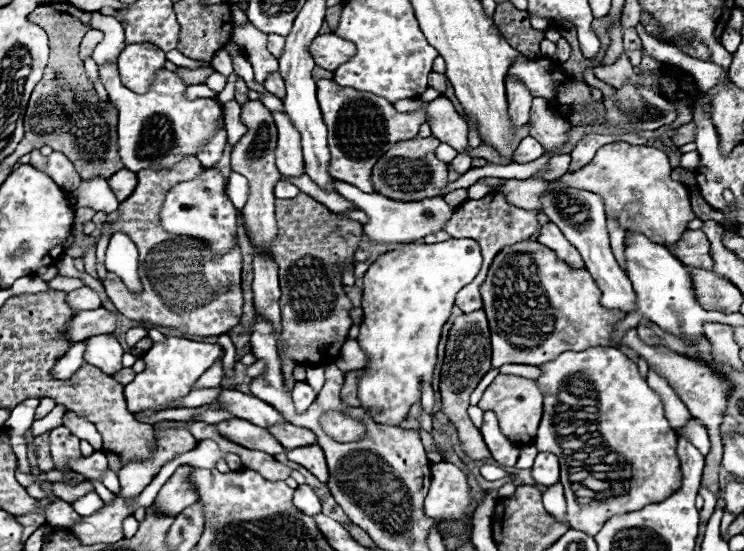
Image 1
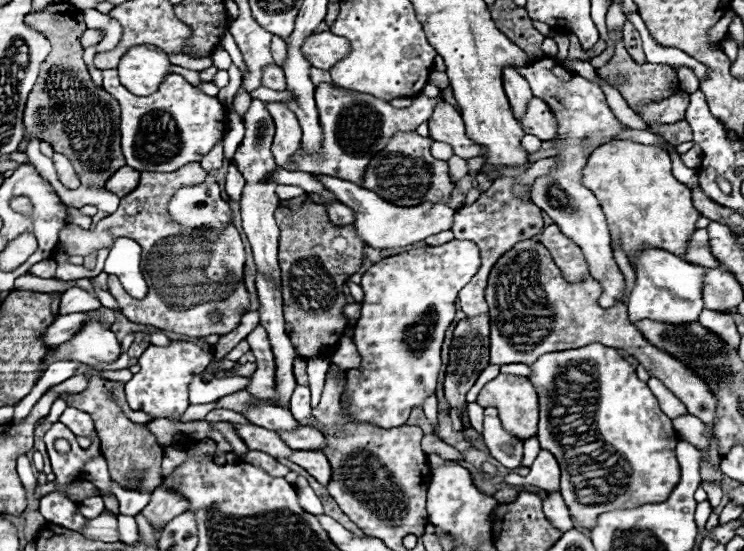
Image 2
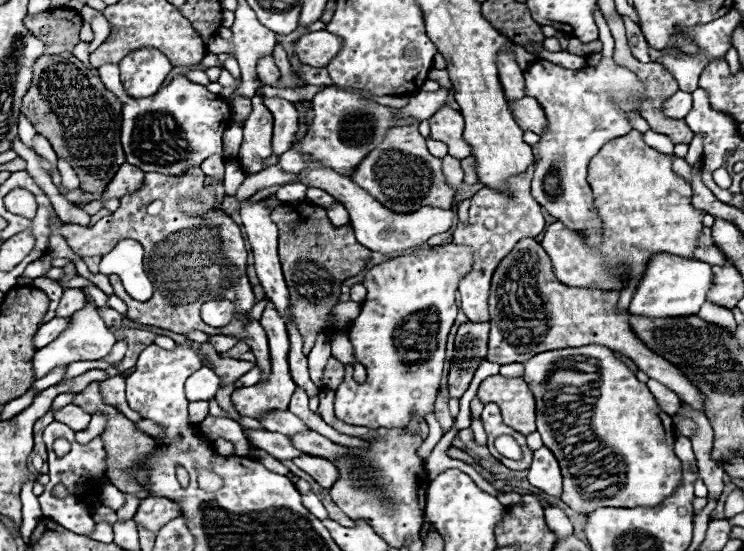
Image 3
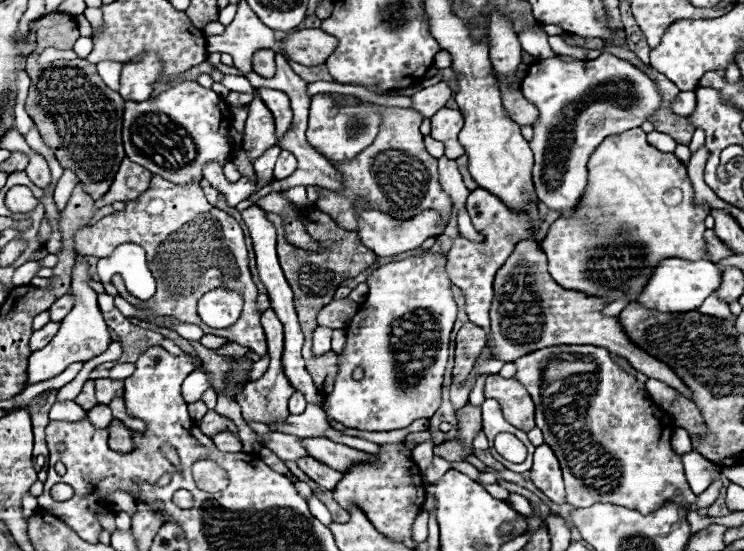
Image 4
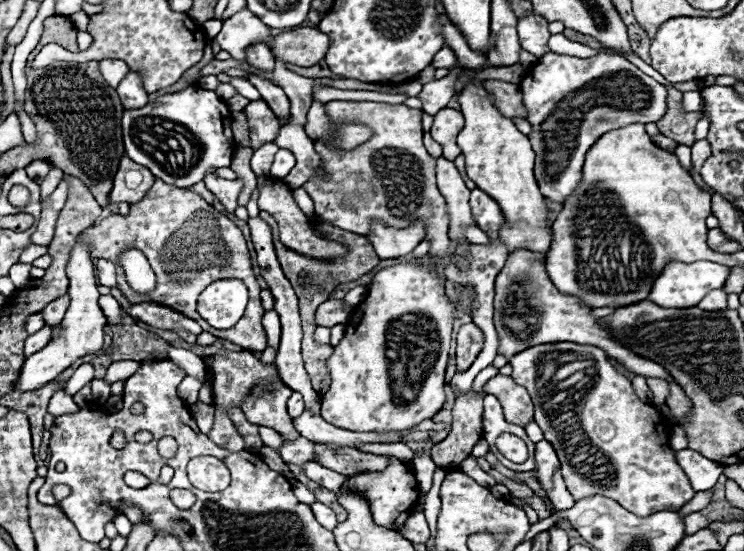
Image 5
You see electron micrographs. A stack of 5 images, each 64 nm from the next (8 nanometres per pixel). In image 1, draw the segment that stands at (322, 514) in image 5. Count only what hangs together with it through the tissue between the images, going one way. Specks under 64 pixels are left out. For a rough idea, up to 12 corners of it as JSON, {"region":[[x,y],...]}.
{"region":[[306,484],[296,488],[292,502],[302,514],[320,512],[320,500]]}

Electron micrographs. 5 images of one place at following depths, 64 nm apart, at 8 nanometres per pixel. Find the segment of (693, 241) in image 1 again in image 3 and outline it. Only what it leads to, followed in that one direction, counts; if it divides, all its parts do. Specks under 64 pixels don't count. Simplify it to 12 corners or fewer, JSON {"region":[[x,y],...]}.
{"region":[[710,228],[700,230],[692,258],[724,266],[724,254],[714,246]]}

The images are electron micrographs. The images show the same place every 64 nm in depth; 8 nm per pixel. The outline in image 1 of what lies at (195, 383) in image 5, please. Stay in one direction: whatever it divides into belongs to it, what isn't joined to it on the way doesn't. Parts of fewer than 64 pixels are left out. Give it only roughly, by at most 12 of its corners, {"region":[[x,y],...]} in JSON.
{"region":[[226,386],[214,390],[192,390],[182,408],[204,406],[218,396]]}

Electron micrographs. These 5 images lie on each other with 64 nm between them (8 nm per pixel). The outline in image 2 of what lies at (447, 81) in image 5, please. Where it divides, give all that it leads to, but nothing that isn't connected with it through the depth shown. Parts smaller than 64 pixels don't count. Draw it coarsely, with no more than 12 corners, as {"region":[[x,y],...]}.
{"region":[[322,82],[316,106],[324,150],[298,171],[362,186],[372,154],[414,132],[442,96],[398,110]]}

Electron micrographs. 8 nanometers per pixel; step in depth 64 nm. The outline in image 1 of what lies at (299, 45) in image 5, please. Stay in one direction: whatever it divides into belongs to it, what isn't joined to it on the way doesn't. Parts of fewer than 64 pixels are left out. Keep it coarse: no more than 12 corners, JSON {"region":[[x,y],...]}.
{"region":[[336,34],[316,36],[310,54],[324,70],[336,70],[356,46]]}

